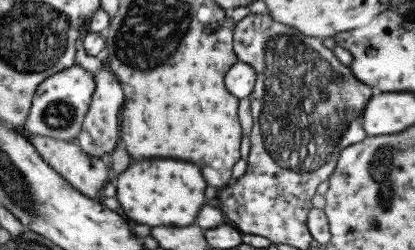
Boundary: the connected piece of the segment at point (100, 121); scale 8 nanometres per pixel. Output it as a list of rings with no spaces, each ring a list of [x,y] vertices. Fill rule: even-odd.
[[[100,68],[94,77],[94,89],[90,98],[90,104],[87,112],[82,118],[80,133],[76,136],[74,142],[79,148],[88,155],[98,156],[107,160],[107,154],[113,150],[117,134],[119,134],[119,108],[123,104],[123,92],[119,82],[113,78],[113,73]]]

